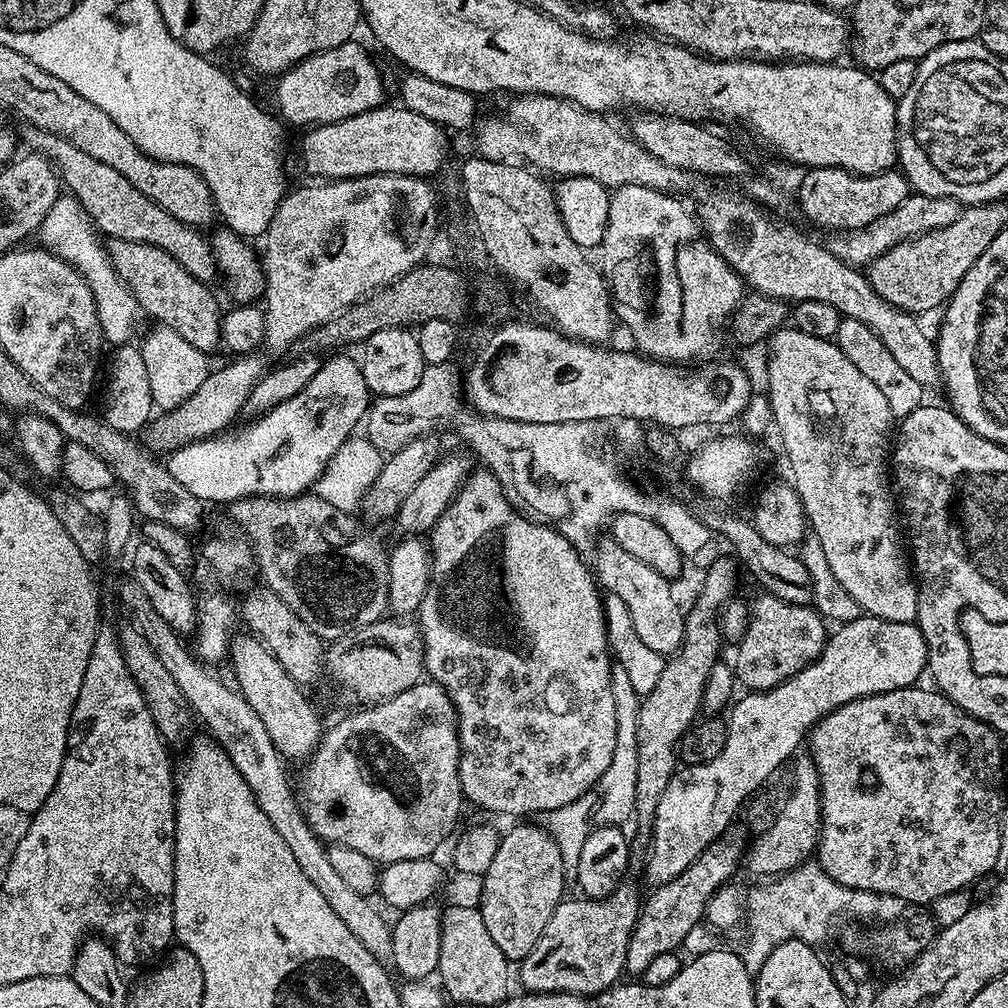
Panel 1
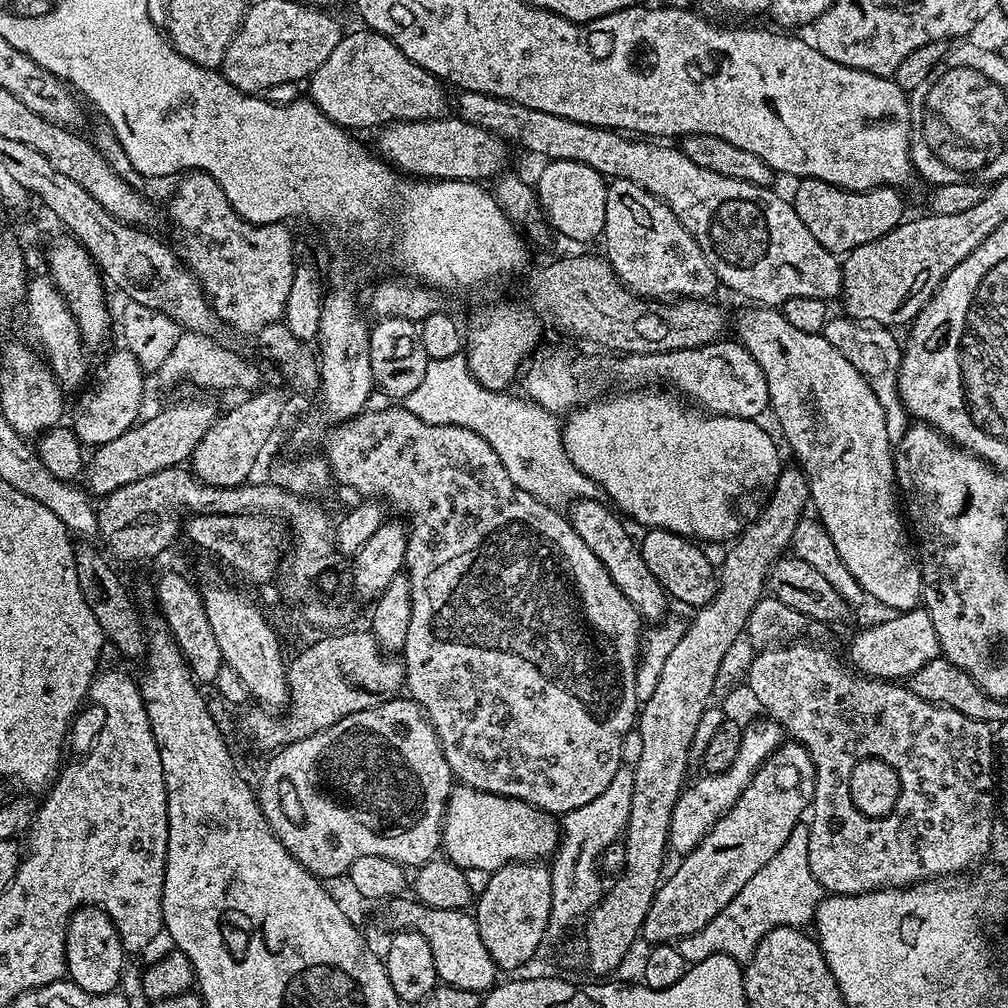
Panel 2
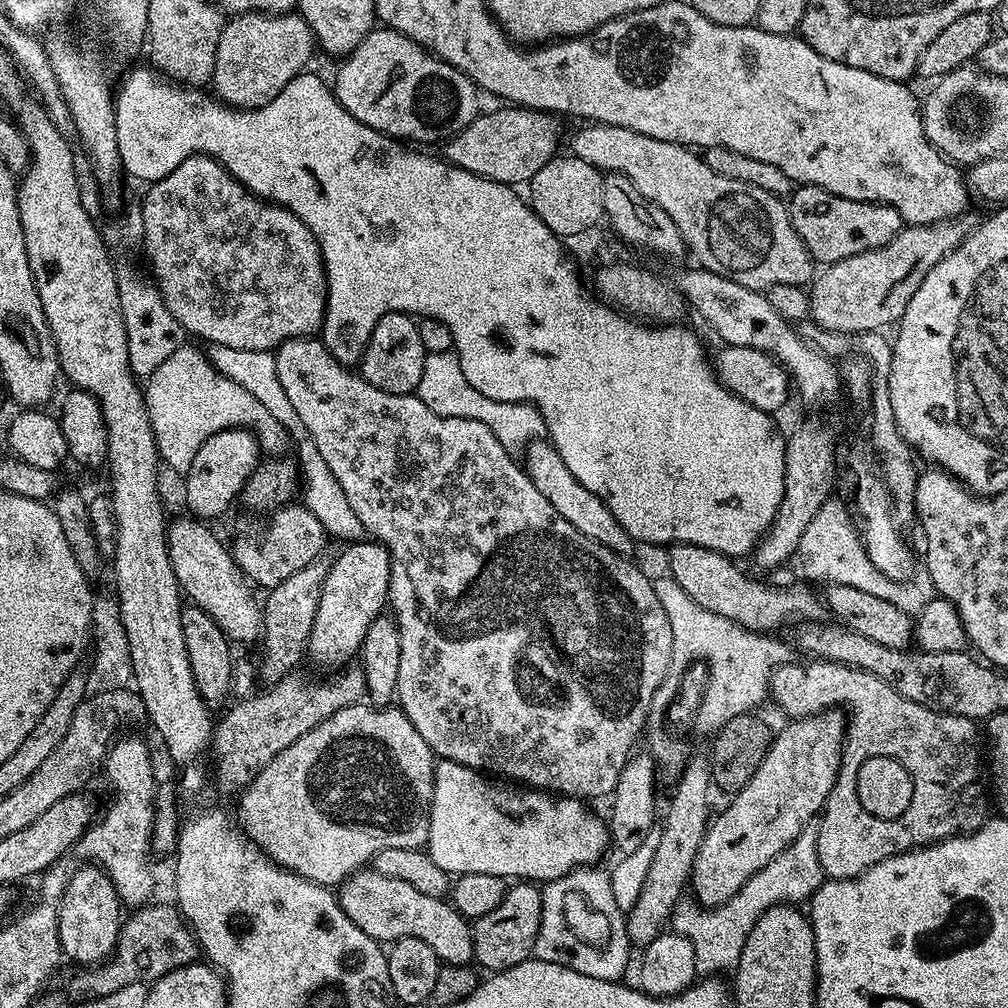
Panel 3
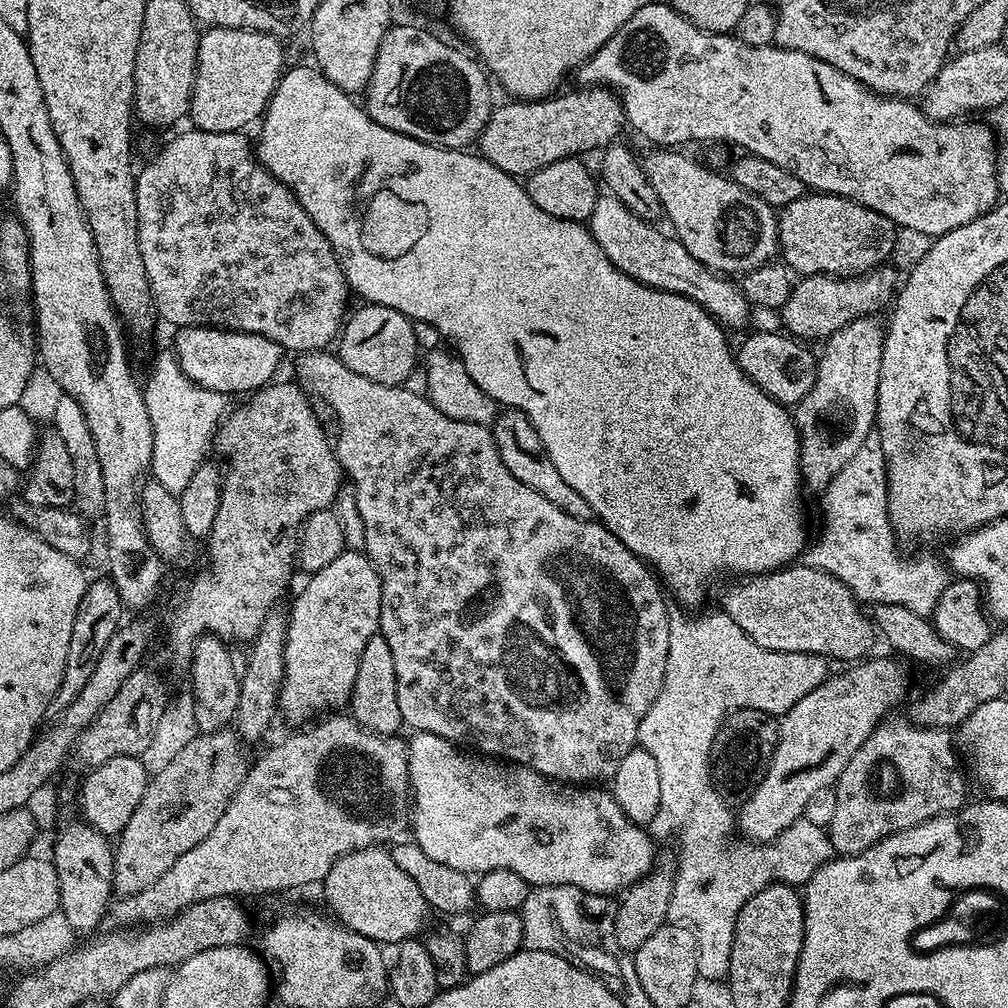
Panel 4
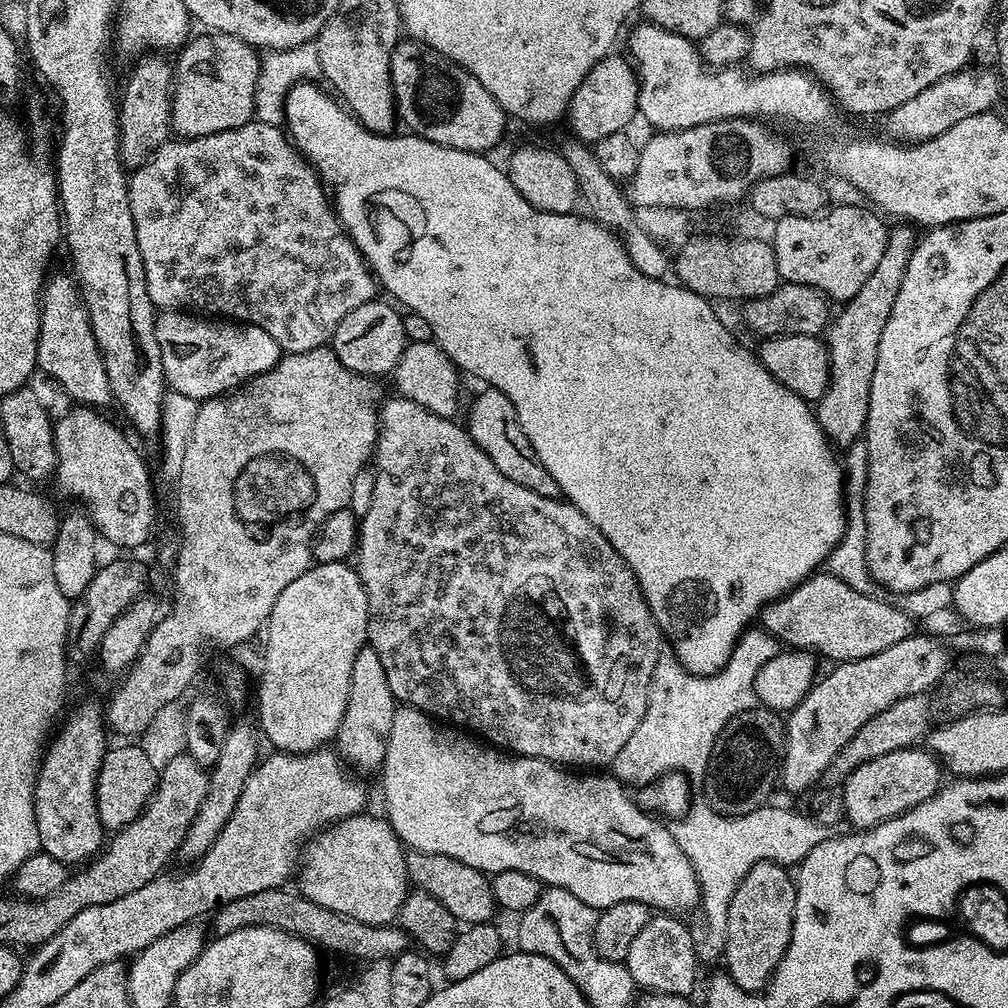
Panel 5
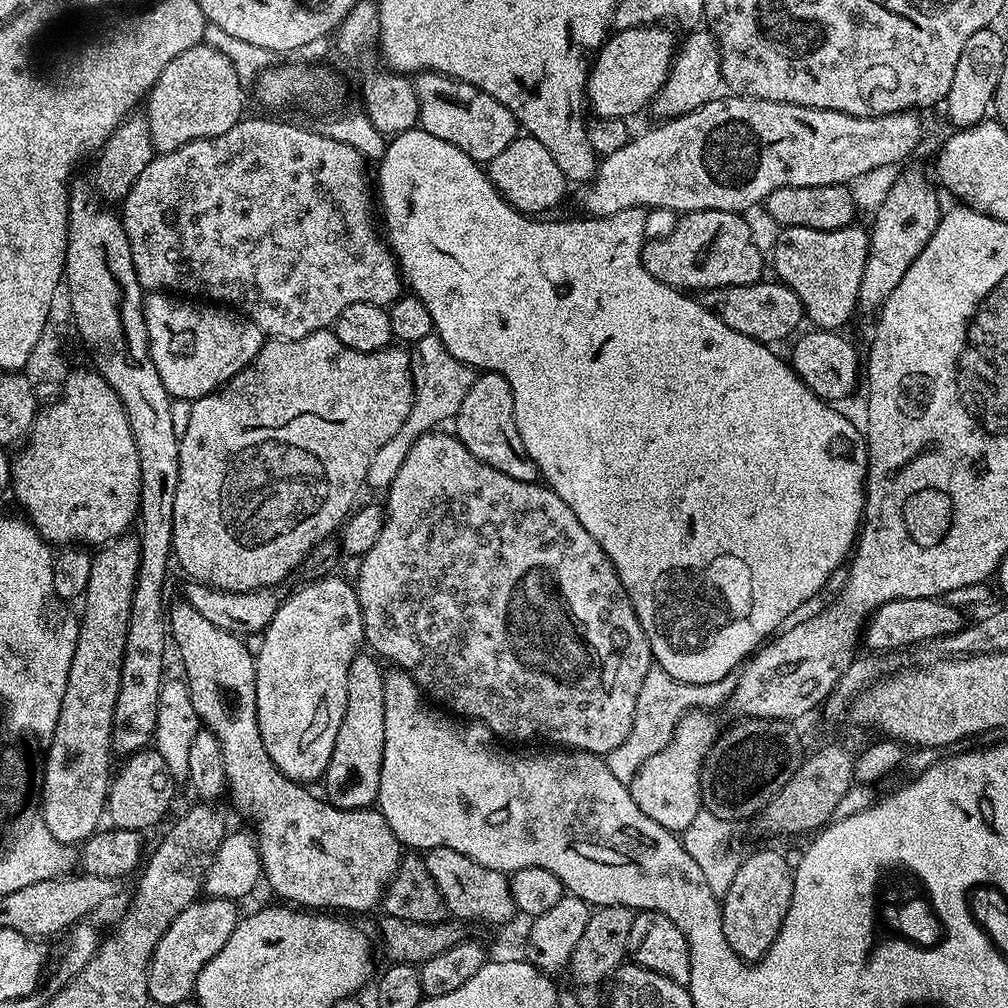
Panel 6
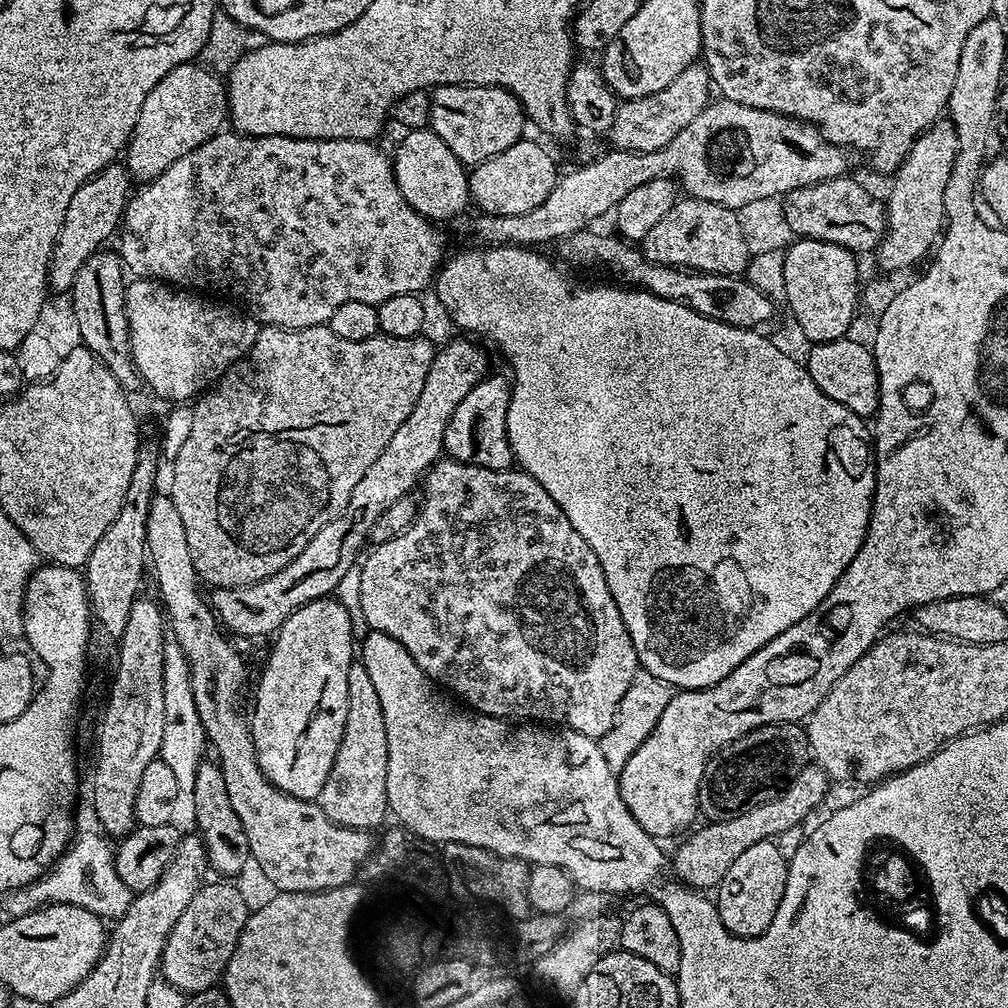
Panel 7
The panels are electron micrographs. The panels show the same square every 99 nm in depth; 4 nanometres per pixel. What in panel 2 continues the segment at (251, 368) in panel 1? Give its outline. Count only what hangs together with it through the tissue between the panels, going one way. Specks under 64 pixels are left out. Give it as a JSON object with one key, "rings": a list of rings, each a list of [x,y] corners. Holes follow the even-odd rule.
{"rings":[[[184,400],[154,413],[148,421],[137,423],[112,442],[91,449],[84,462],[83,487],[93,497],[105,498],[120,486],[191,461],[194,446],[198,446],[206,430],[214,426],[217,415],[218,408],[208,400]]]}

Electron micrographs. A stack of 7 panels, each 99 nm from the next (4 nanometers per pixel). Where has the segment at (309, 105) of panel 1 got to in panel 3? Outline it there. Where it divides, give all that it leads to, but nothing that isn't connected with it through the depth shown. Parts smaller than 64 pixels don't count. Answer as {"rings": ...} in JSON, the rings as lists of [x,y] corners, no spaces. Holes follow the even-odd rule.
{"rings":[[[383,26],[373,28],[367,38],[363,40],[349,56],[341,59],[339,64],[340,69],[336,72],[336,84],[334,80],[334,91],[338,98],[338,102],[347,110],[347,112],[350,113],[351,116],[358,118],[358,122],[362,122],[366,126],[370,126],[374,130],[378,130],[382,134],[391,136],[401,142],[417,140],[417,142],[412,142],[415,142],[420,146],[428,146],[424,144],[436,143],[439,145],[441,142],[447,142],[451,136],[458,135],[458,133],[460,133],[460,131],[462,131],[466,126],[470,126],[470,122],[475,120],[478,115],[478,109],[476,109],[476,96],[478,97],[478,89],[475,82],[466,74],[462,74],[462,70],[458,70],[454,66],[450,66],[445,62],[445,60],[438,58],[432,52],[426,51],[418,42],[414,42],[410,38],[406,38],[406,34],[395,32],[393,28],[385,28]]]}

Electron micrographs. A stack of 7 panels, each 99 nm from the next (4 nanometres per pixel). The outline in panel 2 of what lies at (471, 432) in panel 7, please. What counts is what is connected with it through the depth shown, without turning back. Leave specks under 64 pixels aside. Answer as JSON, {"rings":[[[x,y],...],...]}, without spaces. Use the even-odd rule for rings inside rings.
{"rings":[[[600,498],[577,499],[571,508],[572,528],[578,534],[578,538],[582,538],[586,546],[594,550],[594,558],[598,558],[602,566],[606,566],[610,578],[614,578],[614,586],[618,586],[618,590],[622,590],[622,594],[630,598],[630,602],[645,621],[662,619],[664,611],[667,610],[668,604],[670,605],[670,597],[658,582],[658,578],[650,574],[650,566],[646,566],[642,558],[637,537],[634,538],[628,533],[629,525]]]}

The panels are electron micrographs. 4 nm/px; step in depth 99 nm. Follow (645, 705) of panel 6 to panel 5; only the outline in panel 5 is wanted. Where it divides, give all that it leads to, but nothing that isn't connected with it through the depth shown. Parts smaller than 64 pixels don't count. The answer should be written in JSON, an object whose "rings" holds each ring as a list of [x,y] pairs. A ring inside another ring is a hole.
{"rings":[[[763,630],[752,631],[745,631],[740,641],[736,643],[736,648],[732,652],[732,657],[726,662],[726,666],[721,672],[716,672],[712,676],[696,676],[681,666],[671,650],[660,651],[658,662],[654,666],[654,678],[650,682],[646,714],[642,714],[642,722],[638,722],[638,730],[630,734],[626,746],[618,750],[618,758],[612,760],[611,775],[621,782],[629,782],[628,780],[634,779],[636,775],[656,778],[661,774],[681,771],[693,781],[703,781],[708,772],[710,754],[714,750],[714,742],[718,734],[722,734],[730,718],[745,712],[748,708],[757,707],[756,675],[763,664],[770,662],[778,654],[777,641],[770,633]]]}

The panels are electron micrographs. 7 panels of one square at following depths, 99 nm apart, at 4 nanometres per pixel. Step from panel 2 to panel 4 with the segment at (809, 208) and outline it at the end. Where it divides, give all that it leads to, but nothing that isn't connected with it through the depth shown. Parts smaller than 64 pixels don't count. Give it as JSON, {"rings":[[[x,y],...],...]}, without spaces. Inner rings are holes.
{"rings":[[[812,192],[794,198],[779,209],[779,255],[793,273],[800,276],[860,276],[885,263],[896,248],[898,229],[893,220],[845,196]]]}

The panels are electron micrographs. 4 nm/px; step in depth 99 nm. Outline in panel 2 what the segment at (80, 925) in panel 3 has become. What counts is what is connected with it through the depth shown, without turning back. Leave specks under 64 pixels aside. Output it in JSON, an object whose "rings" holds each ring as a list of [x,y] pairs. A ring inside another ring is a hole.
{"rings":[[[85,906],[78,909],[70,918],[66,930],[64,966],[67,979],[92,996],[116,992],[120,975],[124,972],[124,959],[126,953],[112,917],[107,916],[101,908]]]}

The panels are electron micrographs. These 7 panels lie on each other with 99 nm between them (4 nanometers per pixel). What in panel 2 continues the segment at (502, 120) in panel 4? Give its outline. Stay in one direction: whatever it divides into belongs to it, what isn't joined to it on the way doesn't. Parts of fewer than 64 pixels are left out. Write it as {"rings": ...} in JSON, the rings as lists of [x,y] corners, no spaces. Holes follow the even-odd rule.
{"rings":[[[448,119],[398,120],[385,124],[375,133],[375,151],[384,163],[412,178],[488,182],[499,177],[508,160],[506,141],[465,120]]]}

